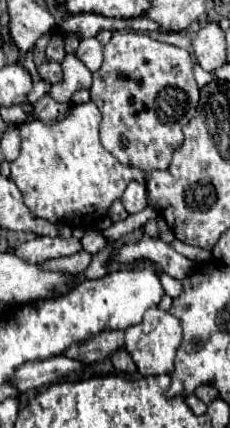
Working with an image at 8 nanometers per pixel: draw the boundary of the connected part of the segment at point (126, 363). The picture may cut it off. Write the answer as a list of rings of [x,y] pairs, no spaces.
[[[125,350],[115,352],[115,354],[111,356],[111,362],[113,362],[115,370],[119,370],[119,372],[123,372],[123,374],[133,374],[133,372],[137,370],[135,364],[133,364],[133,360],[131,360],[131,356],[129,356]]]

